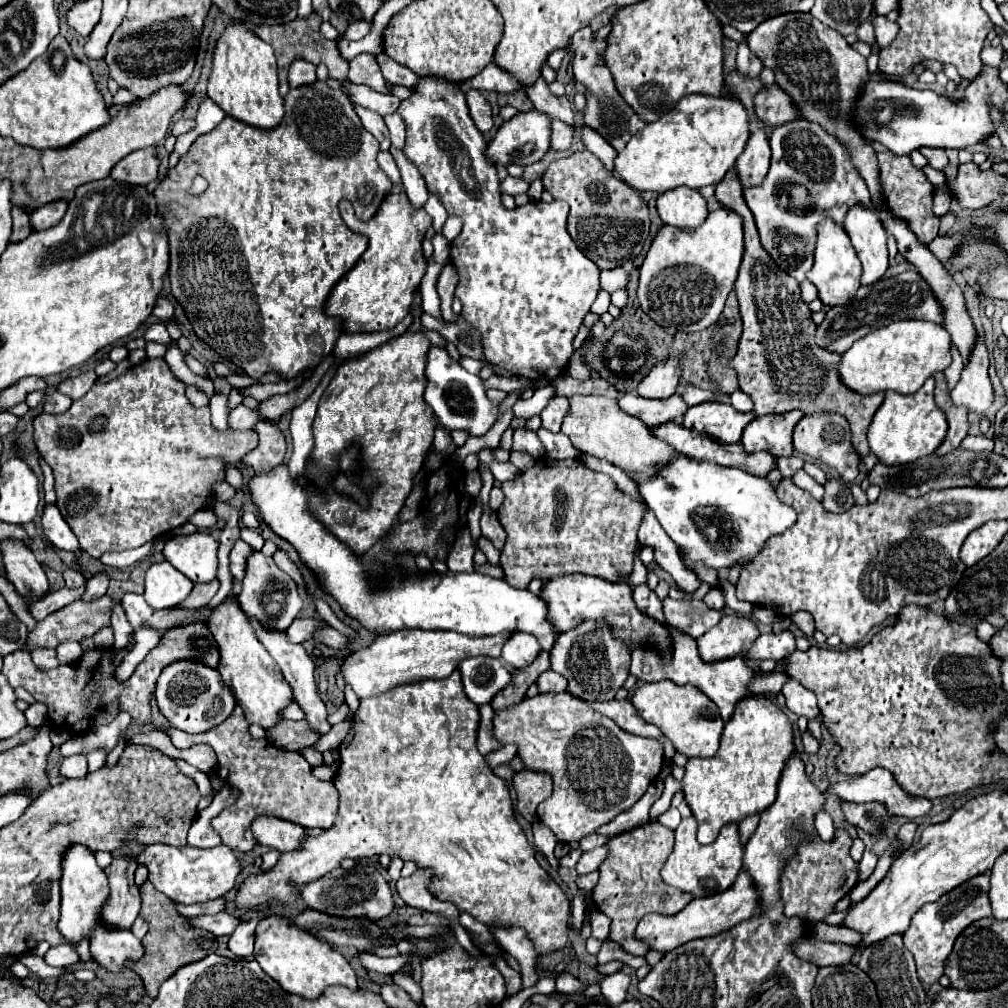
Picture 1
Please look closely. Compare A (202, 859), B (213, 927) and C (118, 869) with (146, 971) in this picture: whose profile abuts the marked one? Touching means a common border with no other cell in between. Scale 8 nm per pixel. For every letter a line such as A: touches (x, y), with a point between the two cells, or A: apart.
A: touches (160, 891)
B: touches (200, 928)
C: touches (140, 900)

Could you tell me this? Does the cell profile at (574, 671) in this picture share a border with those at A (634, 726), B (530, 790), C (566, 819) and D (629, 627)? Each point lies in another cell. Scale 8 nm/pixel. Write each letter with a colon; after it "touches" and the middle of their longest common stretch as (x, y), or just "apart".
A: touches (599, 700)
B: apart
C: touches (575, 695)
D: touches (606, 624)

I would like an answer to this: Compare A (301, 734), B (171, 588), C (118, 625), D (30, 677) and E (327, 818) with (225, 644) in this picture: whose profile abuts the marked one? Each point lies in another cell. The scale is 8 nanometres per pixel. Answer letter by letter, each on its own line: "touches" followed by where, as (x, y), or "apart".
A: touches (274, 726)
B: apart
C: apart
D: touches (215, 643)
E: touches (243, 713)

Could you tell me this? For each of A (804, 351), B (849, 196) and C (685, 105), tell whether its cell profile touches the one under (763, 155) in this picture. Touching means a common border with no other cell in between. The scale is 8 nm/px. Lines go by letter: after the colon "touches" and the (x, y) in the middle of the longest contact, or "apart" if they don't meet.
A: touches (737, 179)
B: touches (768, 167)
C: touches (743, 150)

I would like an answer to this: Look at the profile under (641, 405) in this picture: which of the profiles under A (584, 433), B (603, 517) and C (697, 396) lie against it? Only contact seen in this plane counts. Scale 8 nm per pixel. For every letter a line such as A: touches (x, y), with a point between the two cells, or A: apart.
A: touches (632, 415)
B: apart
C: touches (682, 399)

